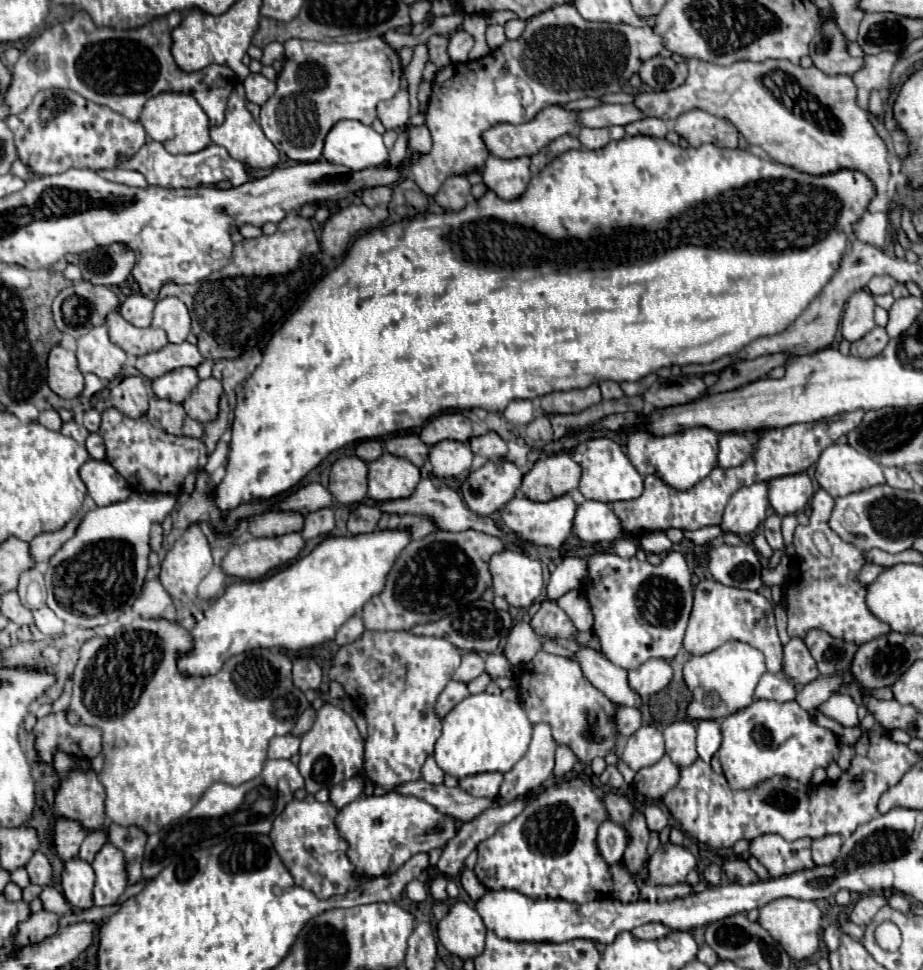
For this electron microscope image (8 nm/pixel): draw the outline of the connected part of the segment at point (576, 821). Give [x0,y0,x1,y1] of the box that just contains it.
[474,779,614,903]

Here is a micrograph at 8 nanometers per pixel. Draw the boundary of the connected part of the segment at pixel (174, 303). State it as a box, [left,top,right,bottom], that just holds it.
[152,297,190,343]

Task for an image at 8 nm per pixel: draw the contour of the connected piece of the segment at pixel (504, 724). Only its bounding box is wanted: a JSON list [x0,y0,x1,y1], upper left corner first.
[434,693,532,779]

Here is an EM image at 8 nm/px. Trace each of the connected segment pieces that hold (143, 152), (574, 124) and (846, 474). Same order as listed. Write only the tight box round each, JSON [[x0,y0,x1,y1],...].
[[118,141,254,189],[484,105,578,159],[814,441,884,497]]

